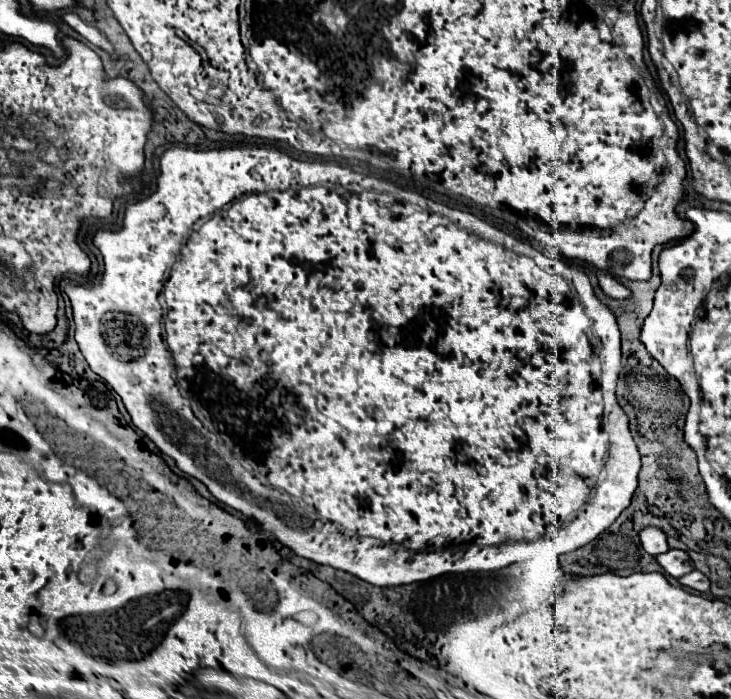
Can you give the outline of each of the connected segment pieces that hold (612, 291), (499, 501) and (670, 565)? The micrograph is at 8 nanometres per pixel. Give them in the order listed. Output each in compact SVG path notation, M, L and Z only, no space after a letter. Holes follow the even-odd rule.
M610 274L598 276L598 284L600 284L602 292L604 292L606 296L610 296L610 298L626 298L626 296L630 296L630 290L628 290L626 286L622 286L622 284L620 284L614 276L610 276Z
M170 148L170 150L166 150L166 152L164 152L164 156L162 156L162 158L160 158L160 176L158 176L158 190L156 190L156 192L154 192L154 194L152 194L152 196L148 196L148 198L144 198L144 200L140 200L140 202L136 202L136 204L132 204L132 206L128 206L128 208L126 208L126 216L124 216L124 226L122 226L122 228L120 228L120 230L118 230L118 232L110 232L110 230L100 230L100 232L98 232L98 234L96 234L96 236L94 236L94 244L96 244L96 246L98 246L98 248L100 248L100 252L102 252L102 256L104 256L104 264L106 264L106 270L104 270L104 278L102 278L102 282L100 282L100 284L98 284L98 286L68 286L68 288L66 288L66 294L68 294L68 298L70 298L70 302L72 302L72 312L74 312L74 324L76 324L76 342L78 342L78 346L80 346L80 352L82 352L82 354L84 354L84 358L86 358L86 362L88 362L88 364L90 364L90 368L92 368L92 370L94 370L94 372L96 372L96 374L98 374L98 376L100 376L100 378L104 378L104 380L106 380L106 382L108 382L108 384L110 384L110 386L112 386L112 388L114 388L114 390L116 390L116 394L118 394L118 396L120 396L120 398L122 398L122 402L124 402L124 406L126 406L126 410L128 410L128 414L130 414L130 418L132 418L132 422L134 422L134 426L136 426L136 428L138 428L138 430L140 430L140 432L144 432L144 434L146 434L146 436L148 436L148 438L150 438L150 440L152 440L152 442L154 442L154 444L156 444L156 448L158 448L158 450L160 450L160 452L162 452L162 454L168 454L168 456L170 456L170 458L174 458L174 460L176 460L176 464L178 464L178 468L180 468L180 470L182 470L182 472L186 472L186 474L188 474L188 476L194 476L194 478L198 478L198 480L200 480L200 482L204 482L204 484L206 484L206 488L208 488L208 490L210 490L210 492L212 492L212 496L214 496L214 498L216 498L216 500L218 500L218 502L222 502L222 504L226 504L226 506L230 506L230 508L234 508L234 510L238 510L238 512L240 512L240 514L242 514L242 516L244 516L244 518L248 518L248 520L254 520L254 522L256 522L256 524L258 524L258 526L260 526L260 530L266 530L266 532L270 532L270 534L274 534L274 536L276 536L276 538L278 538L278 540L280 540L280 542L282 542L282 544L284 544L284 546L288 546L288 548L290 548L290 550L294 550L294 552L296 552L296 554L298 554L298 556L304 556L304 558L308 558L308 560L312 560L312 562L318 562L318 564L328 564L328 566L332 566L332 568L338 568L338 570L344 570L344 572L350 572L350 574L354 574L354 576L358 576L358 578L360 578L360 580L364 580L364 582L370 582L370 584L374 584L374 586L398 586L398 584L412 584L412 582L422 582L422 580L430 580L430 578L436 578L436 576L440 576L440 574L450 574L450 572L490 572L490 570L498 570L498 568L504 568L504 566L508 566L508 564L512 564L512 562L516 562L516 560L524 560L524 542L526 542L526 544L528 544L528 542L530 542L530 540L542 540L542 538L544 538L544 540L546 540L546 536L552 536L552 538L556 538L556 536L558 536L558 534L560 534L560 536L562 536L562 534L564 534L564 552L562 552L562 554L566 554L566 552L572 552L572 550L578 550L578 548L582 548L582 546L586 546L586 544L588 544L588 542L590 542L590 540L594 540L594 538L596 538L596 536L598 536L598 534L600 534L600 532L604 532L604 530L606 530L606 528L608 528L608 526L610 526L610 524L612 524L612 522L614 522L614 520L616 520L616 518L618 518L618 516L620 516L620 512L622 512L622 510L626 510L626 508L628 508L628 506L630 506L630 500L632 500L632 494L634 494L634 490L636 490L636 486L638 486L638 470L640 470L640 454L638 454L638 448L636 448L636 443L635 443L635 442L634 442L634 439L633 439L633 437L632 437L632 434L631 434L631 431L630 431L630 430L628 430L628 416L626 416L626 414L624 414L624 410L622 410L622 408L620 408L620 404L618 404L618 400L617 400L617 397L616 397L616 393L615 393L615 392L616 392L616 385L617 385L617 380L618 380L618 378L619 378L619 374L620 374L620 372L621 372L621 371L622 371L622 370L623 370L623 364L622 364L622 361L621 361L621 359L622 359L622 352L621 352L621 335L620 335L620 332L618 332L618 326L616 326L616 318L614 318L614 314L612 314L612 312L610 312L610 308L608 308L608 306L604 306L604 304L602 304L602 302L600 302L600 300L598 300L598 298L596 298L596 294L594 294L594 290L592 290L592 284L590 284L590 280L588 280L588 276L586 276L586 274L584 274L584 272L580 272L580 270L576 270L576 268L570 268L570 266L566 266L566 264L564 264L564 262L560 262L560 260L548 260L548 258L546 258L546 256L544 256L544 254L540 254L540 252L538 252L538 250L534 250L534 248L530 248L530 246L526 246L526 244L522 244L522 242L518 242L518 240L516 240L516 238L512 238L512 236L508 236L508 234L504 234L504 232L502 232L502 230L498 230L498 228L494 228L494 226L490 226L490 224L488 224L488 222L484 222L484 220L480 220L480 218L476 218L476 216L474 216L474 214L468 214L468 212L462 212L462 210L454 210L454 208L448 208L448 206L444 206L444 204L440 204L440 202L434 202L434 200L431 200L431 199L429 199L429 198L427 198L427 197L425 197L425 196L423 196L423 195L422 195L422 194L420 194L420 193L418 193L418 192L417 192L417 191L415 191L415 190L414 190L414 192L413 192L413 191L412 191L412 190L410 190L410 189L406 189L406 191L405 191L405 190L404 190L404 189L403 189L403 188L401 188L401 187L399 187L399 186L398 186L398 187L397 187L397 185L395 185L395 184L394 184L394 183L392 183L392 182L389 182L389 181L388 181L388 180L386 180L386 179L382 179L382 178L378 178L378 177L375 177L375 176L372 176L372 175L366 175L366 174L362 174L362 173L360 173L360 172L357 172L357 171L354 171L354 170L353 170L353 169L352 169L352 168L350 168L350 167L344 167L344 166L341 166L341 165L339 165L339 164L338 164L338 163L336 163L336 162L328 162L328 161L327 161L327 162L318 162L318 161L314 161L314 162L308 162L308 161L300 161L300 160L297 160L297 159L295 159L295 158L293 158L293 157L291 157L291 156L288 156L288 154L282 154L282 152L278 152L278 150L274 150L274 148L226 148L226 150L190 150L190 148ZM161 292L164 292L164 300L166 300L166 309L165 309L165 306L164 306L164 305L161 305L161 303L160 303L160 297L159 297L159 296L160 296L160 294L161 294ZM110 312L124 312L124 314L130 314L130 316L138 316L138 320L140 320L140 322L142 322L142 326L144 326L144 330L146 330L146 334L144 334L144 336L146 336L146 342L148 342L148 346L146 346L146 352L144 352L144 356L140 356L140 358L138 358L138 360L130 360L130 362L124 362L124 360L122 360L122 358L120 358L120 356L118 356L118 354L114 354L114 352L112 352L112 348L110 348L110 346L108 346L108 344L106 344L106 338L104 338L104 332L102 332L102 326L104 326L104 316L106 316L106 314L110 314ZM163 324L164 324L164 328L166 328L166 342L168 342L168 348L170 348L170 350L172 350L172 354L174 354L174 364L176 364L176 374L178 374L178 385L177 385L177 383L176 383L176 382L175 382L175 378L174 378L174 371L175 371L175 367L174 367L174 364L173 364L173 362L172 362L172 361L171 361L171 360L172 360L172 359L171 359L171 354L170 354L170 352L169 352L169 350L167 350L167 346L166 346L166 344L164 344L164 337L163 337L163 333L162 333L162 332L163 332ZM230 380L232 380L232 382L234 382L234 386L236 386L236 388L238 388L238 390L242 390L242 400L248 400L248 402L250 402L250 404L252 404L252 406L254 406L254 410L252 410L252 412L250 412L250 410L248 410L248 404L244 404L244 402L242 402L242 400L240 400L240 396L238 396L238 390L232 390L232 384L230 384ZM206 430L210 430L210 432L214 432L214 434L216 434L216 438L218 438L218 440L220 440L220 442L222 442L222 444L226 444L226 446L228 446L228 448L230 448L230 452L232 452L232 454L234 454L234 458L236 458L236 460L240 460L240 464L242 464L242 466L244 466L244 468L246 468L246 470L250 470L250 472L252 472L252 474L248 474L248 478L244 478L244 480L226 480L226 478L224 478L224 474L222 474L222 476L220 476L220 472L218 472L218 464L214 464L214 468L210 468L210 466L208 466L208 464L204 464L204 462L208 462L208 434L206 434ZM600 472L604 472L604 478L602 478L602 480L600 480L600 482L598 482L598 476L600 476ZM300 500L304 500L304 502L310 502L310 504L312 504L312 502L316 502L316 510L318 510L318 502L320 502L320 510L318 510L318 514L320 514L320 516L318 516L318 518L314 518L314 520L310 520L310 518L306 518L306 516L300 516L300 514L298 514L298 512L296 512L296 510L298 510L298 502L300 502Z
M672 548L666 554L656 556L656 560L666 570L666 574L670 574L674 578L682 578L682 576L686 576L688 572L694 570L694 562L690 560L688 552L678 550L678 548Z

